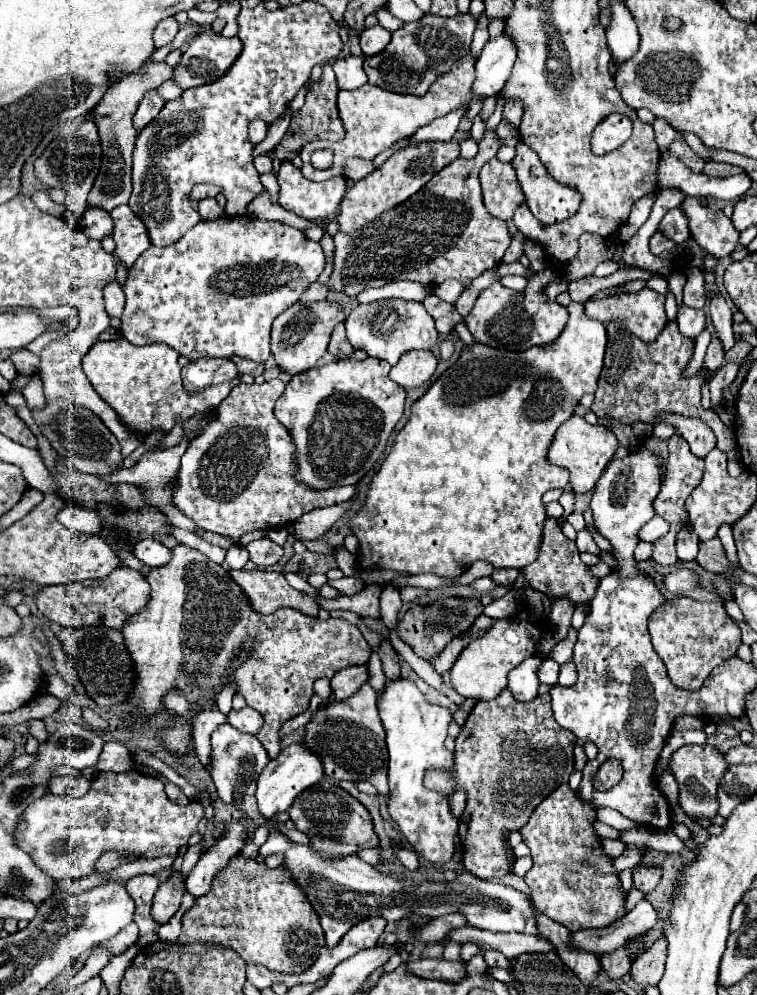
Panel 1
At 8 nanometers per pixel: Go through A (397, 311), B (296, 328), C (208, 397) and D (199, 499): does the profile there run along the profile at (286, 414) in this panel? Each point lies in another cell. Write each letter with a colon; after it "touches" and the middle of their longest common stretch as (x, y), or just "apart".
A: touches (381, 359)
B: touches (303, 373)
C: apart
D: touches (295, 451)

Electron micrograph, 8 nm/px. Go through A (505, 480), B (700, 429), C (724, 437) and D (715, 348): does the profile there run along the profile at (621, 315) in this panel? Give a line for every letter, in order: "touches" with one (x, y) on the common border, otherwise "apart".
A: touches (592, 318)
B: apart
C: touches (634, 334)
D: apart

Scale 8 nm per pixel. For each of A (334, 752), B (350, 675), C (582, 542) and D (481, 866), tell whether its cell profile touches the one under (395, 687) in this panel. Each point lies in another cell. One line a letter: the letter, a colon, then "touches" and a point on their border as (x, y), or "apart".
A: touches (385, 744)
B: apart
C: apart
D: touches (428, 787)

